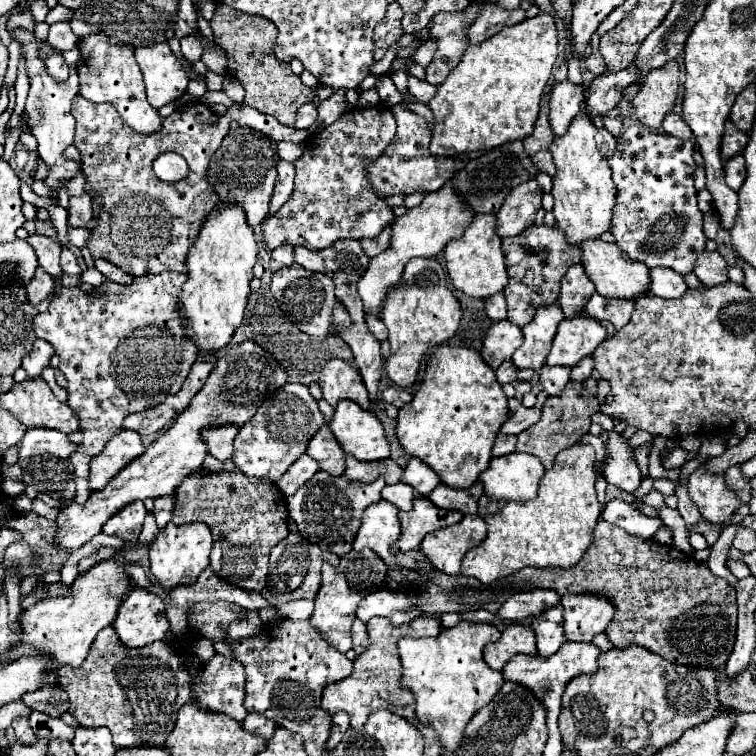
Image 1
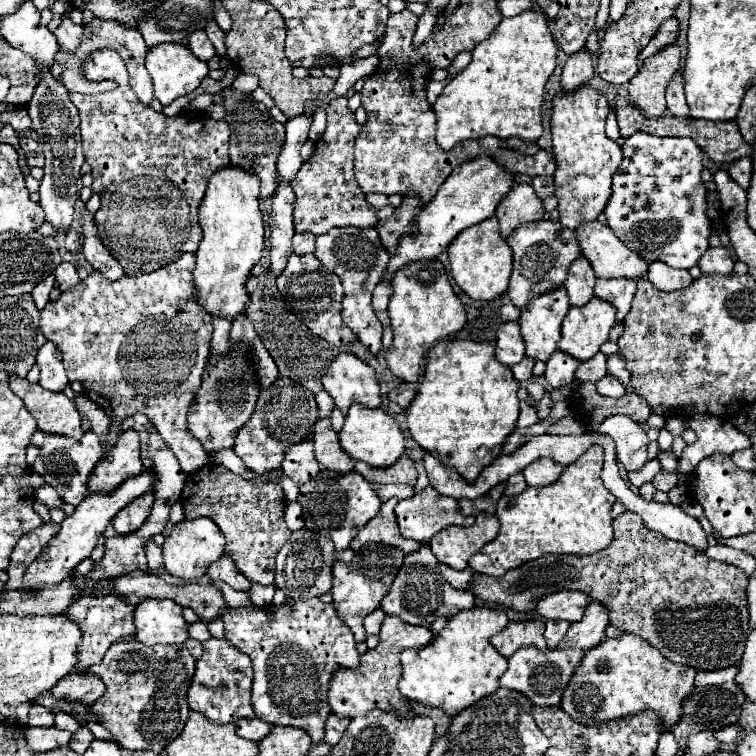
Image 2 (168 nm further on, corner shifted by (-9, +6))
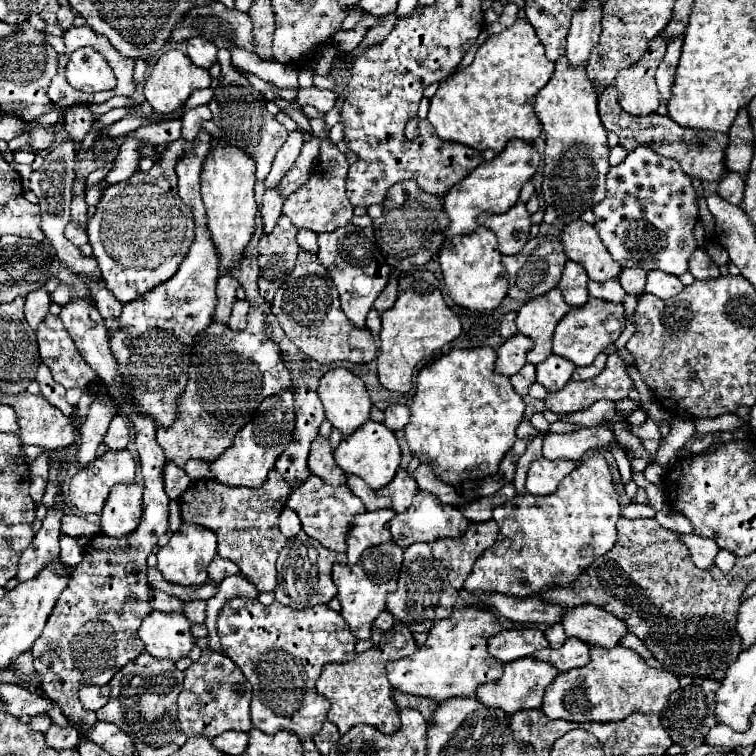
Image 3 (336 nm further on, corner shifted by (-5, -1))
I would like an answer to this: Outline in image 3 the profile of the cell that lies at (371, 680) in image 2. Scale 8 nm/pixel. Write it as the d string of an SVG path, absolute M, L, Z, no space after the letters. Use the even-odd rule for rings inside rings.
M395 622L395 626L381 636L379 646L375 646L363 654L355 654L355 658L345 664L327 664L323 668L323 672L317 680L317 692L321 692L331 702L329 720L339 728L341 734L345 734L351 726L355 726L359 722L367 722L385 734L393 734L401 728L399 710L393 702L393 688L391 688L385 672L387 672L389 660L409 656L415 650L417 650L417 644L415 644L415 638L409 632L409 628Z

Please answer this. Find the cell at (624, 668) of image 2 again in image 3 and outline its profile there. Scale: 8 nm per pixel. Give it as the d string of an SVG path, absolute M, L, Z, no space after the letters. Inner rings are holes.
M617 644L615 648L591 650L591 662L583 668L561 672L545 692L543 712L551 720L571 722L617 722L633 712L661 714L671 692L679 688L679 678L669 670L649 666L635 650Z

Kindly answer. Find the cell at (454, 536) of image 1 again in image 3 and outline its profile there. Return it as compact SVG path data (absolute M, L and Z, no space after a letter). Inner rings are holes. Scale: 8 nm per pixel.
M493 520L471 524L459 538L439 538L433 546L433 556L447 568L449 582L453 588L463 588L467 574L471 572L479 554L497 540L499 528Z

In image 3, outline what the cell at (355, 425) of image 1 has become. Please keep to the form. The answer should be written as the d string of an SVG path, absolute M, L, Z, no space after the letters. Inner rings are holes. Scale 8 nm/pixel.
M365 422L363 426L359 426L353 434L345 436L339 444L339 448L335 450L335 462L339 464L339 468L343 468L347 474L355 474L359 478L363 478L373 490L387 486L401 462L401 448L397 444L395 434L385 428L385 424L379 422Z

